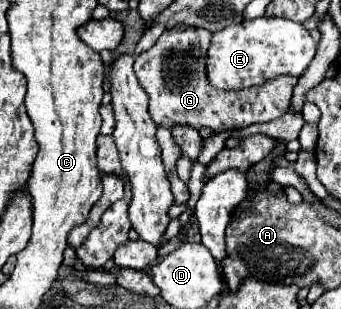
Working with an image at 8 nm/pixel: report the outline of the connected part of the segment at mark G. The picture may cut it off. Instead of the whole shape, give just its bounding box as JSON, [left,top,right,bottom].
[135,27,297,133]

